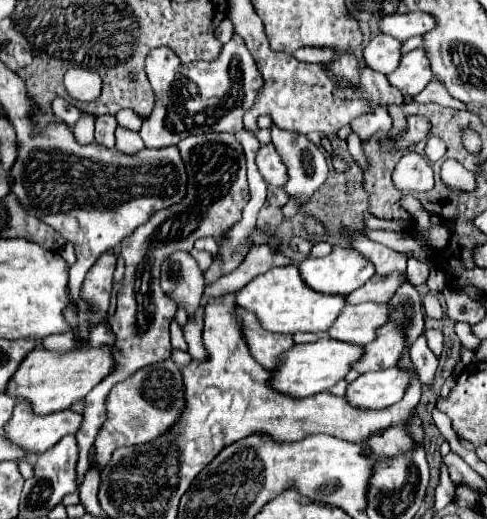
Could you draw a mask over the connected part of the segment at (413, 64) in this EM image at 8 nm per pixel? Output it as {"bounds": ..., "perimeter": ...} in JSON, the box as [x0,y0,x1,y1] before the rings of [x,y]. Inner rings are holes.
{"bounds":[388,49,432,97],"perimeter":[[[414,49],[406,55],[402,55],[400,65],[396,71],[388,75],[388,81],[392,87],[396,87],[402,95],[414,97],[432,81],[432,71],[430,71],[430,61],[424,53],[424,49]]]}

